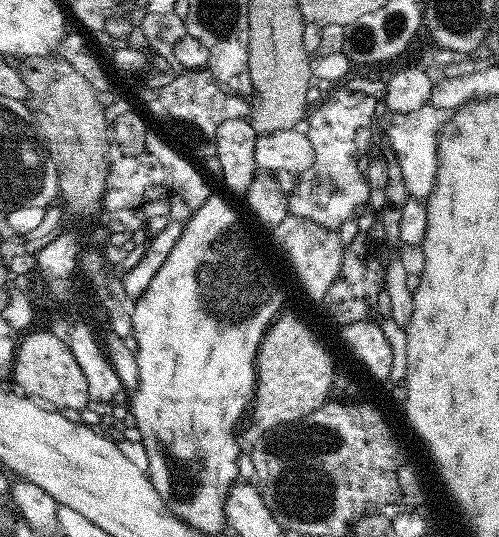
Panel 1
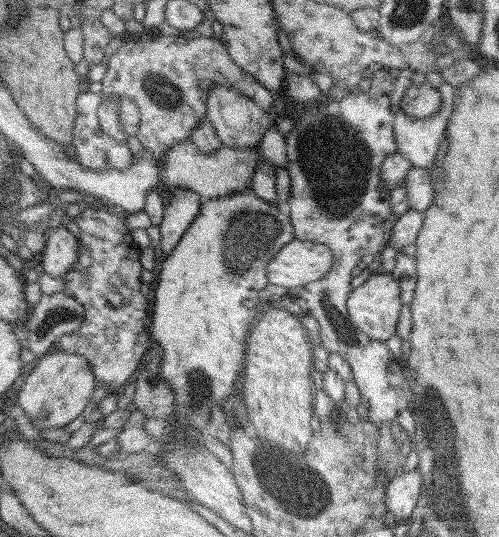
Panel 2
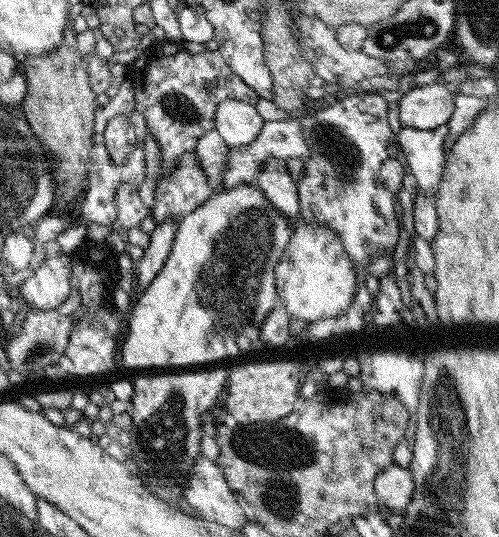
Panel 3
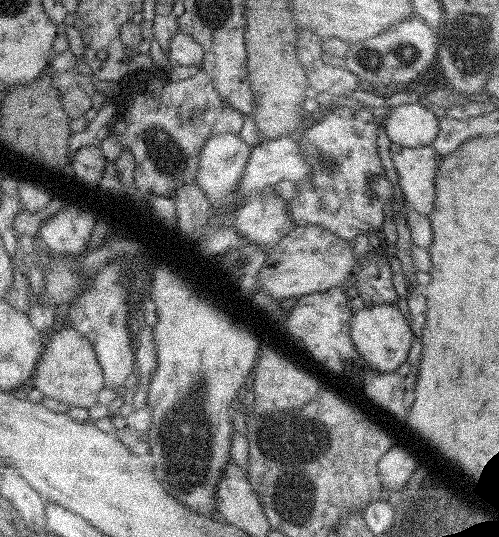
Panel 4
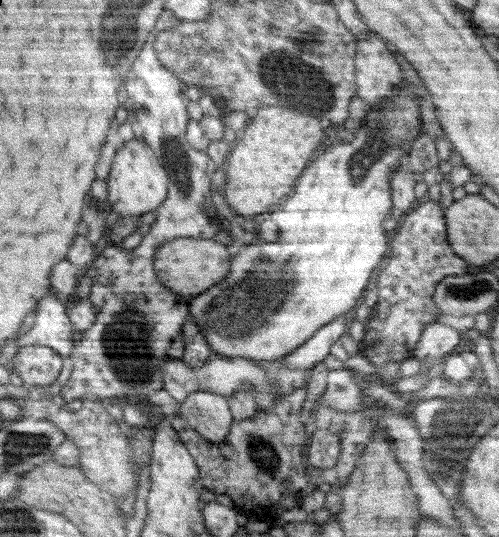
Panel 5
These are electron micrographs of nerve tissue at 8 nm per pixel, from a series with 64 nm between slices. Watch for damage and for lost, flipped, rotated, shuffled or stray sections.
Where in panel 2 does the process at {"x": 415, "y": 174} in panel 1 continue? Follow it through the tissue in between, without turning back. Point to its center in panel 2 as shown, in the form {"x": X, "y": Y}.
{"x": 419, "y": 138}

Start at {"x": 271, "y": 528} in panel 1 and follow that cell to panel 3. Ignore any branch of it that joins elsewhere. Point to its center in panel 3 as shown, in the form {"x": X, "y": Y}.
{"x": 209, "y": 489}

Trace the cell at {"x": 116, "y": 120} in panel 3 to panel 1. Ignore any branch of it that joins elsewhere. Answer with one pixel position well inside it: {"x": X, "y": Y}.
{"x": 130, "y": 129}

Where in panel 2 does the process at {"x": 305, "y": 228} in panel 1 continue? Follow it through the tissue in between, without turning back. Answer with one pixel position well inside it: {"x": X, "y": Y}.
{"x": 305, "y": 263}

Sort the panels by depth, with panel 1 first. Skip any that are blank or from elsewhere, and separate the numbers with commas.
1, 4, 3, 5, 2

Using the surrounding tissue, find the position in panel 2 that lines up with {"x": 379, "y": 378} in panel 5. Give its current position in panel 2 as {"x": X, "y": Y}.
{"x": 98, "y": 214}

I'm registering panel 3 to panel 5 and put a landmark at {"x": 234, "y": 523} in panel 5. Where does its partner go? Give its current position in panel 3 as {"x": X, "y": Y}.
{"x": 180, "y": 26}

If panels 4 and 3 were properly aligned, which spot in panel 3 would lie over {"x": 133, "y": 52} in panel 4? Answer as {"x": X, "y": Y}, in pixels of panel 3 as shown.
{"x": 149, "y": 30}

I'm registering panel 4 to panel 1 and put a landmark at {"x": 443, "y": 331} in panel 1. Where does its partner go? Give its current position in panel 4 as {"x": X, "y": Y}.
{"x": 457, "y": 321}

